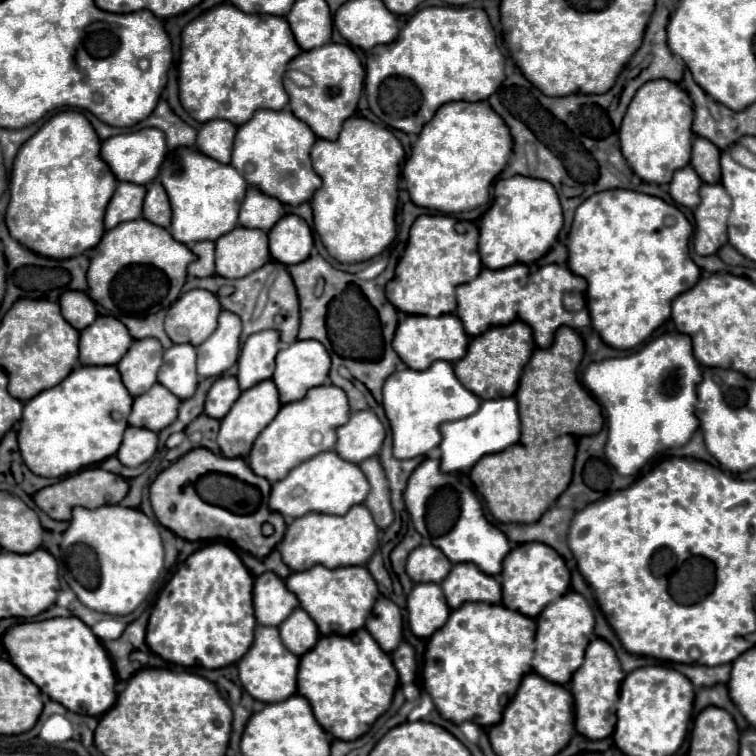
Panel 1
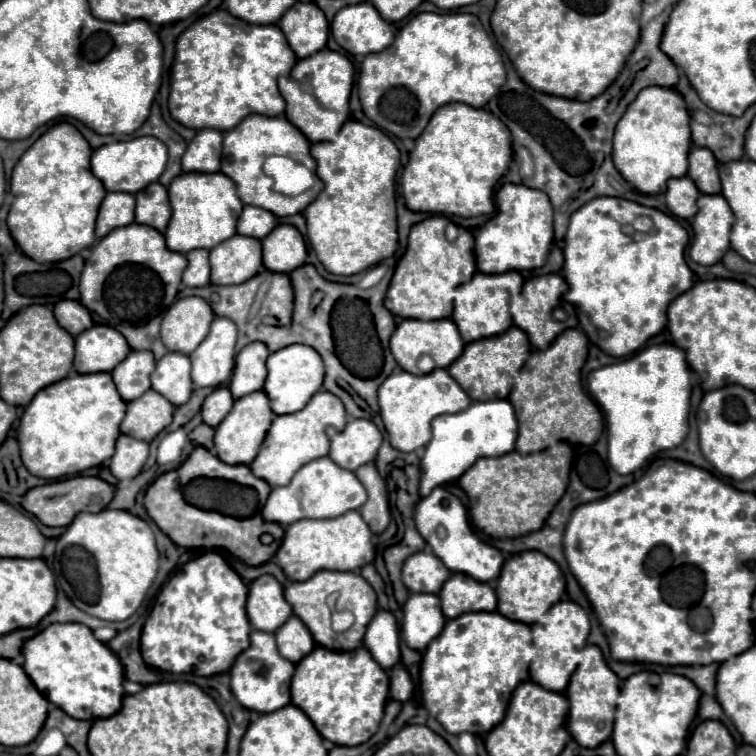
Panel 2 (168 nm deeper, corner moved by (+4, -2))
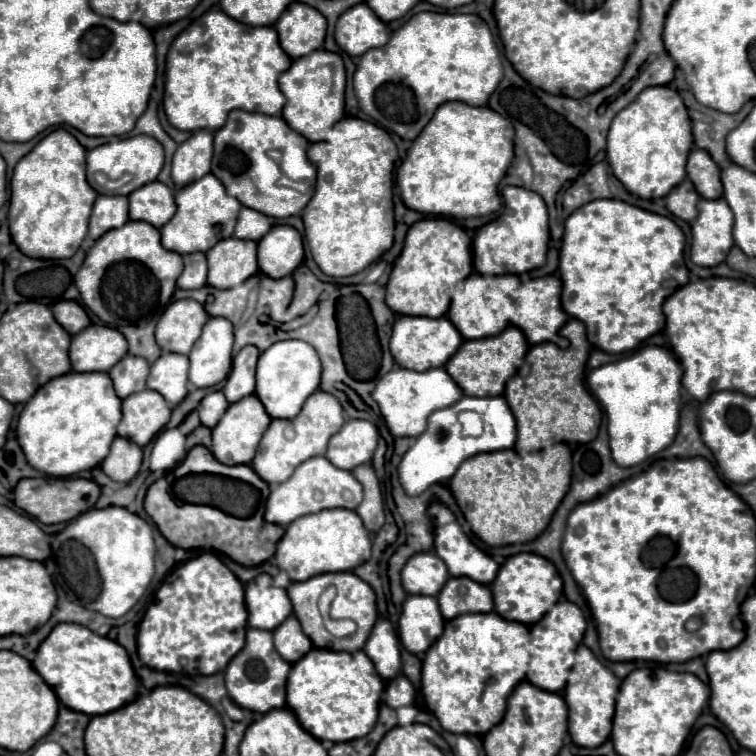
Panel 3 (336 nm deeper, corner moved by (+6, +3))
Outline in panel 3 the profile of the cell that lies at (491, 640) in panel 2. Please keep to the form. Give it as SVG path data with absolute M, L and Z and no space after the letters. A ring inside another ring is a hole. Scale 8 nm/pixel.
M496 612L460 614L458 618L446 622L444 634L426 650L422 664L422 694L428 710L434 712L444 730L454 734L482 736L502 720L510 692L518 682L524 680L528 670L530 660L526 652L528 640L530 640L528 626L520 622L510 622Z

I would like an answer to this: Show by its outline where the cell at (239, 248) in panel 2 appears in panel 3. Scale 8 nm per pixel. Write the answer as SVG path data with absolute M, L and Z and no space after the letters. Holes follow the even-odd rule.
M224 238L206 252L208 258L208 284L230 288L242 284L258 272L256 244L252 240Z

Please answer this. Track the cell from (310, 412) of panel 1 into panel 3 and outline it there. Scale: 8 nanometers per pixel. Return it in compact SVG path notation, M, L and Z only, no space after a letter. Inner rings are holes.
M316 390L304 402L304 406L296 418L290 418L290 420L276 418L270 422L268 430L264 432L264 436L260 440L258 452L252 460L252 468L268 484L286 482L298 464L302 464L304 460L308 460L312 456L322 456L326 452L330 436L334 436L342 428L342 424L344 424L344 410L342 410L340 402L324 390Z

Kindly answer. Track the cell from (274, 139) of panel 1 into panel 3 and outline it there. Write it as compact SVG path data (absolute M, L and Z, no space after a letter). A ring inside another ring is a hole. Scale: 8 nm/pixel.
M232 110L228 114L226 124L220 130L216 130L216 134L214 134L212 174L222 180L222 184L226 186L226 192L230 196L238 198L242 202L242 206L250 206L272 218L288 218L288 216L298 214L306 206L306 202L312 198L312 190L306 194L300 194L292 188L278 186L278 178L284 172L282 168L286 168L286 176L290 176L292 180L316 180L316 166L308 160L306 150L308 150L308 140L302 138L302 134L298 134L296 130L292 130L282 116L266 116L266 114L258 114L258 112ZM268 150L280 150L284 154L284 164L280 162L280 166L270 166L270 158L266 156Z

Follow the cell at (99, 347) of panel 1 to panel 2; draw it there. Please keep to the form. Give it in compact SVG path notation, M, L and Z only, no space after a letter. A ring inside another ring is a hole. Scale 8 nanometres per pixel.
M94 325L76 337L74 369L78 373L110 373L128 353L130 345L114 327Z

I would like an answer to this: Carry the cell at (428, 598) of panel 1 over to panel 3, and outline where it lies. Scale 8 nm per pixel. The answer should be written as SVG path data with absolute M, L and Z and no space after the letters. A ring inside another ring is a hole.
M412 594L402 604L398 633L402 646L412 654L424 654L440 638L444 618L434 596Z

